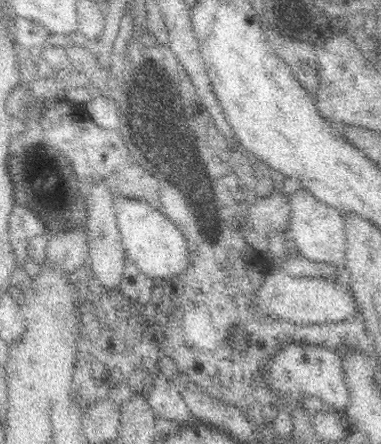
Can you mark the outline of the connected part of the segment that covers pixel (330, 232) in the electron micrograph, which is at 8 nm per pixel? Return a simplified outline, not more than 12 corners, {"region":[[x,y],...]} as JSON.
{"region":[[303,187],[290,194],[290,248],[342,267],[341,212]]}

